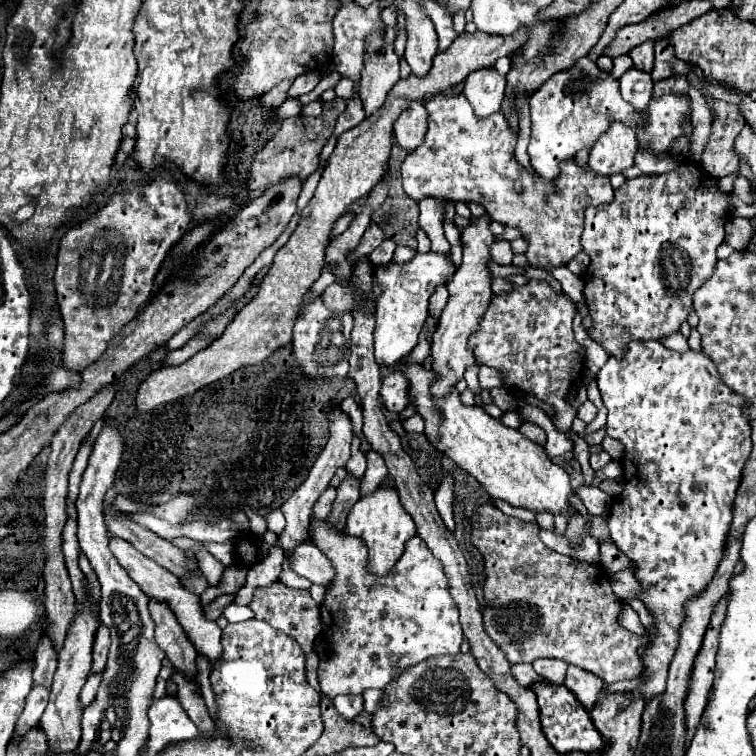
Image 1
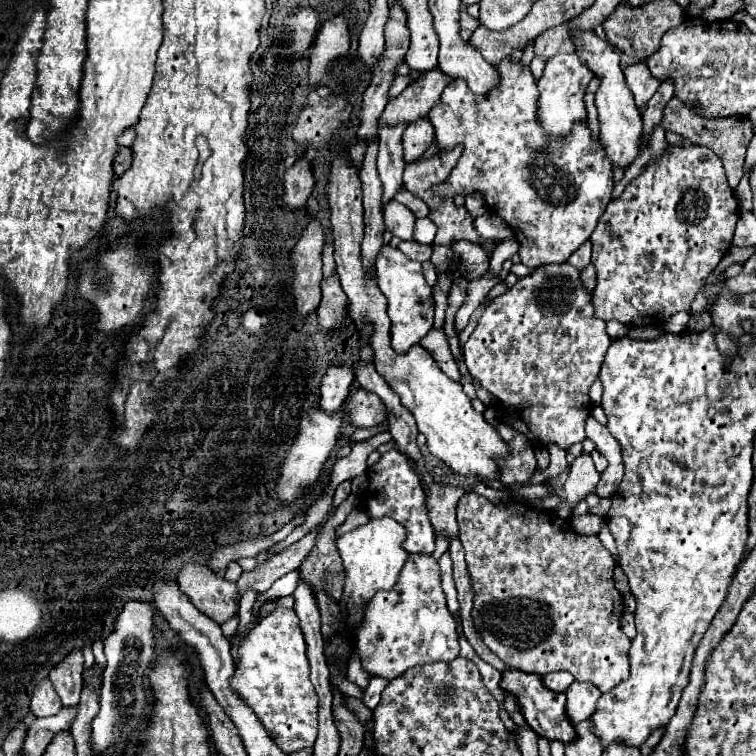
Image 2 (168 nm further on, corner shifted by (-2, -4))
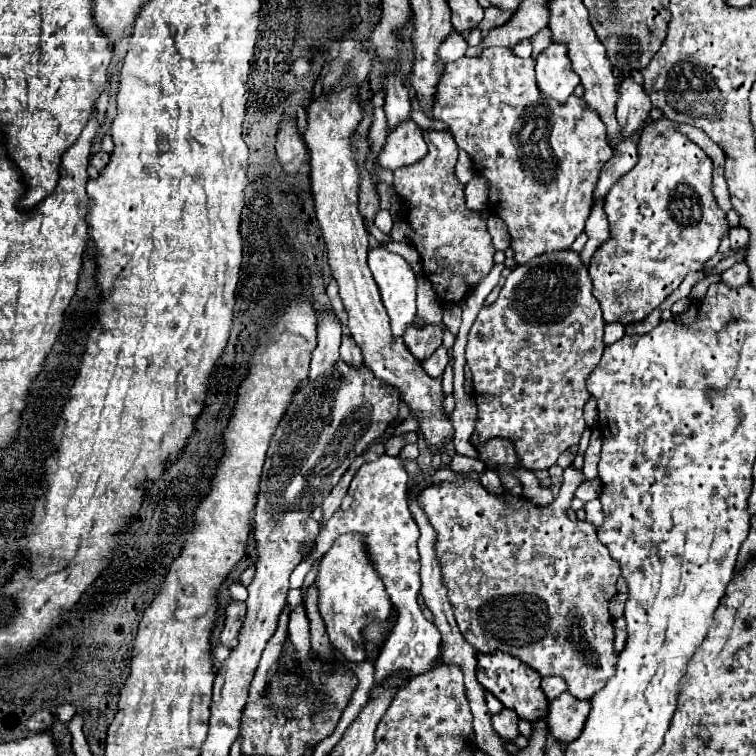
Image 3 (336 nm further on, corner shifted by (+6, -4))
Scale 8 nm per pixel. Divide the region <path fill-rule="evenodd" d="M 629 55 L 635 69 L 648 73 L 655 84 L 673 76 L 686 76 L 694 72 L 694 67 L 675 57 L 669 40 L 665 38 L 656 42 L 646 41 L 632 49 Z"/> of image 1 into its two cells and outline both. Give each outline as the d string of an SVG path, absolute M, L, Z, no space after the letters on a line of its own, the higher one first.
M661 38L655 42L654 65L652 72L649 73L653 83L656 84L659 81L669 80L673 76L686 76L692 72L694 72L694 67L675 57L669 40Z
M646 41L642 45L630 51L630 57L635 69L645 73L651 73L654 65L654 41Z

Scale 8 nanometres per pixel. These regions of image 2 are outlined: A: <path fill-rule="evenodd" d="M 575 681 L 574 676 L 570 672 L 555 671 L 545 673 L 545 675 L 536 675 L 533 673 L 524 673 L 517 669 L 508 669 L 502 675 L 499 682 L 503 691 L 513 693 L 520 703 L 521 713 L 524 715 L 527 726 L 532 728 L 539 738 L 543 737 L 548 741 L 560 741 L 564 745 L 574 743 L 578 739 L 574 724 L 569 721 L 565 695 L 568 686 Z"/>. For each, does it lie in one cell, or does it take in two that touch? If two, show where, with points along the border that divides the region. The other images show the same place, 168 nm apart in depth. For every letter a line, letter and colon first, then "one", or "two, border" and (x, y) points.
A: two, border (541, 676), (542, 683), (545, 686), (553, 691), (564, 692)

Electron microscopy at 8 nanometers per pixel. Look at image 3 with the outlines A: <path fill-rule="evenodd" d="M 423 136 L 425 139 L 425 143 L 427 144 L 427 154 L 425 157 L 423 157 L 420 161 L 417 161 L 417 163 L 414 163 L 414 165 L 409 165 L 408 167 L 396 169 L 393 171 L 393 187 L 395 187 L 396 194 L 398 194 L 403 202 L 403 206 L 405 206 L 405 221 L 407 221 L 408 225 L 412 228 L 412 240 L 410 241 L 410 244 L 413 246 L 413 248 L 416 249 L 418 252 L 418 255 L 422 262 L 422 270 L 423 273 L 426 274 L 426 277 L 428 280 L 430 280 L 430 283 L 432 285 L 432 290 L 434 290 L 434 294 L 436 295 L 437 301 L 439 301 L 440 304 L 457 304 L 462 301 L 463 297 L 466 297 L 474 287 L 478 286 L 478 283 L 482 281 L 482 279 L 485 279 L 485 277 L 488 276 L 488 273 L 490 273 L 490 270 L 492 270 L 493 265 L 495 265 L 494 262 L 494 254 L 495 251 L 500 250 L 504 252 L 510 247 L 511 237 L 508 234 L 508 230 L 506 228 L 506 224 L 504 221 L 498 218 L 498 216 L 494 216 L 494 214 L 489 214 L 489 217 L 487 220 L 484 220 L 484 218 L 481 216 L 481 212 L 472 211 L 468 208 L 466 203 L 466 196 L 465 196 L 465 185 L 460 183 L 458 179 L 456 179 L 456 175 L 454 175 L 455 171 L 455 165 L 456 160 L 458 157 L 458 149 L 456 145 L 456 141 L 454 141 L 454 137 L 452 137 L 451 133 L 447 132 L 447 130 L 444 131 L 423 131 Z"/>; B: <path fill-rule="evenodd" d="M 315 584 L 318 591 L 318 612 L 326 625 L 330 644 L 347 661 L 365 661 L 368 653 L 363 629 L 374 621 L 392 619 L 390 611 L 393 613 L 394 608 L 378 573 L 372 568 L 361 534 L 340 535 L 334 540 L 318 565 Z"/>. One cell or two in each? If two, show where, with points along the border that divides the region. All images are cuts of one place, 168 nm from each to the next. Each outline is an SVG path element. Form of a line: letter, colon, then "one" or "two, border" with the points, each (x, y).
A: two, border (486, 220), (487, 231), (493, 245), (497, 249)
B: one

